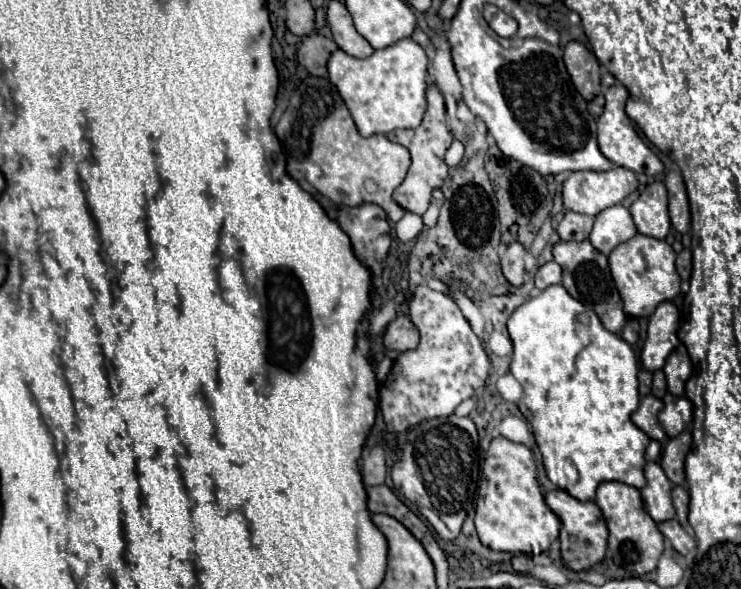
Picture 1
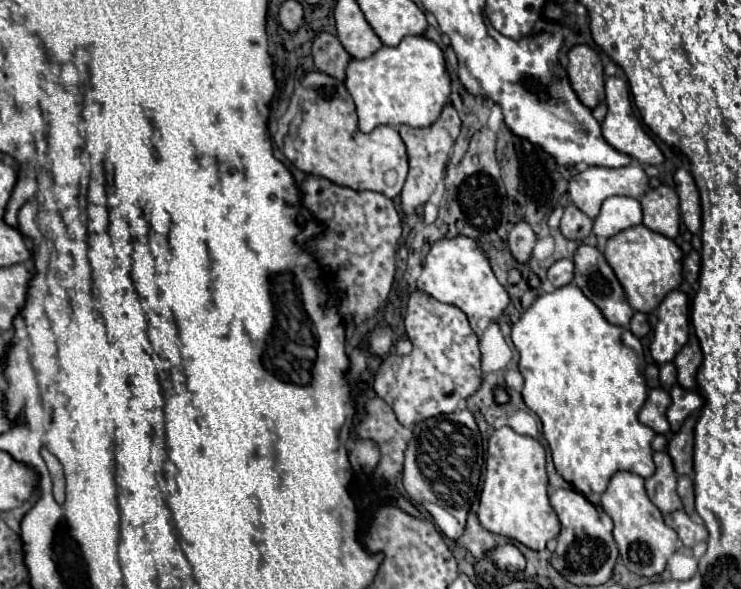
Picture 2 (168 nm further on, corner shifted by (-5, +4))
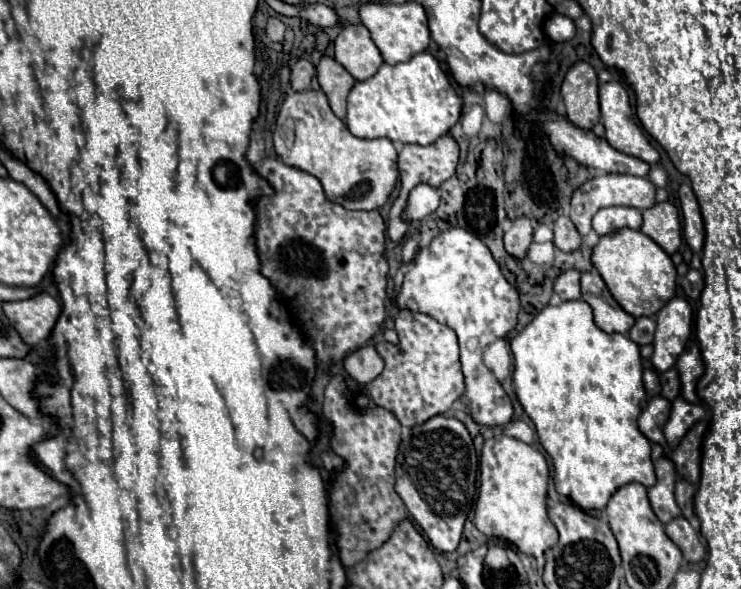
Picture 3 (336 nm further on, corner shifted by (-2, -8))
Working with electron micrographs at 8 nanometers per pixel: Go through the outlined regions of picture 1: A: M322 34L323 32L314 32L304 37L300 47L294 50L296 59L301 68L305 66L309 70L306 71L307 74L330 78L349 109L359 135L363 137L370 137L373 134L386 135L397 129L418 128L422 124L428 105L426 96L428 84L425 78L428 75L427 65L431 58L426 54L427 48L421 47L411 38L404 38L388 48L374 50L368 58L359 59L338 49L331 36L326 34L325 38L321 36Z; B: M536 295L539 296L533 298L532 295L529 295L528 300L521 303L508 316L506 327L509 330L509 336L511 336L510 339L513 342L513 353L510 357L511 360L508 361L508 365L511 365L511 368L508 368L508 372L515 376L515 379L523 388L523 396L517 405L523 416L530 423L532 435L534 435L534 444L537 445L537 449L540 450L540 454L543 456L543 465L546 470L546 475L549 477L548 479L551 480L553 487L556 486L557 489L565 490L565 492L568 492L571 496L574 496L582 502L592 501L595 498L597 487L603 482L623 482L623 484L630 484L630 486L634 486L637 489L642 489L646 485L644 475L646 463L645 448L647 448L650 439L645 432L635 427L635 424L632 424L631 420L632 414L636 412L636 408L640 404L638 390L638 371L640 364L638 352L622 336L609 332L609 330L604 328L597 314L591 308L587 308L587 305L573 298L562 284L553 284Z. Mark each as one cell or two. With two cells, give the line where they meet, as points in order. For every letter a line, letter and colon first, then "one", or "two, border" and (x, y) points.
A: two, border (338, 49), (327, 61), (326, 70), (328, 76)
B: one

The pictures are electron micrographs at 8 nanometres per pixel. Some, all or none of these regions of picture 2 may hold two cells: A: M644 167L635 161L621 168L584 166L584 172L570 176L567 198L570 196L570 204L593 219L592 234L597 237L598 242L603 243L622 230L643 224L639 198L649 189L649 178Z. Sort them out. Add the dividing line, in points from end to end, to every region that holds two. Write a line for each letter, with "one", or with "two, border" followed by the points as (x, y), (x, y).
A: two, border (638, 199), (628, 195), (612, 195), (601, 204), (599, 211), (592, 218)

